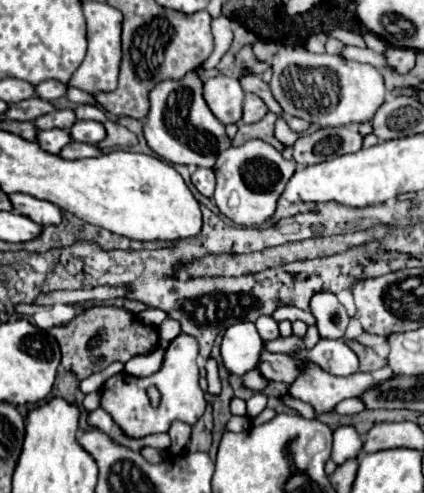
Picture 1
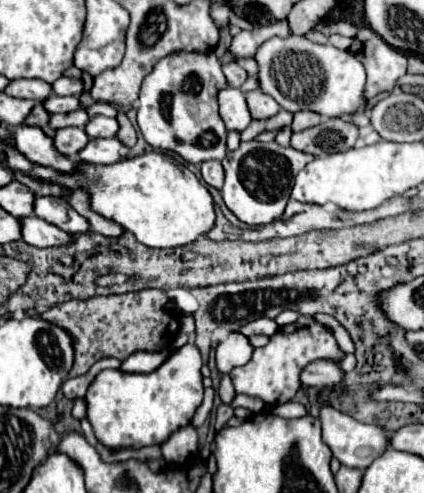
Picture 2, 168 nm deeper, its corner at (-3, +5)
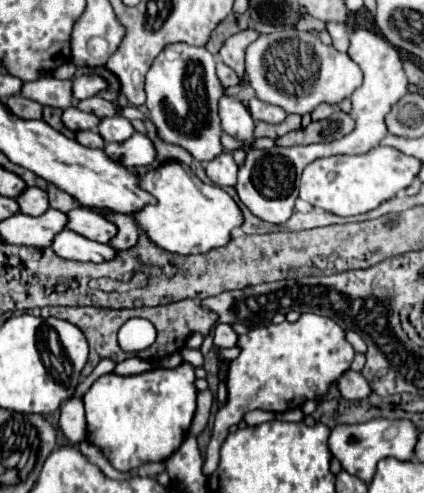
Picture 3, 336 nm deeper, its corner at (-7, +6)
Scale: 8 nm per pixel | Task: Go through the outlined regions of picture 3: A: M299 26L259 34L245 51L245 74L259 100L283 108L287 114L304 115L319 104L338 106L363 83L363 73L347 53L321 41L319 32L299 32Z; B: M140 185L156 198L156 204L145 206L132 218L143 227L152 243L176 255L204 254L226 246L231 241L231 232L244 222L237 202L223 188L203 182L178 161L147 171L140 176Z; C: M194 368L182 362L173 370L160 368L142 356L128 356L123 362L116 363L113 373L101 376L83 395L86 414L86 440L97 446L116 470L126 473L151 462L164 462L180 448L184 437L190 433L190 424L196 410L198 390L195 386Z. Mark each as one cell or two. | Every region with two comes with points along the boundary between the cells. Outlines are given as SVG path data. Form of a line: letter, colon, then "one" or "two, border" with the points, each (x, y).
A: one
B: one
C: two, border (155, 366), (147, 371), (132, 375), (113, 373)

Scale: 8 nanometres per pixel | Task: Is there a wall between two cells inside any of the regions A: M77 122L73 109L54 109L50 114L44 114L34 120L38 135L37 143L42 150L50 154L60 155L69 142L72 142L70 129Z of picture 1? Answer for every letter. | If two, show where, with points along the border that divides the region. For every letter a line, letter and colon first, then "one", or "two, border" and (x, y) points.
A: two, border (69, 130), (54, 127), (38, 131)

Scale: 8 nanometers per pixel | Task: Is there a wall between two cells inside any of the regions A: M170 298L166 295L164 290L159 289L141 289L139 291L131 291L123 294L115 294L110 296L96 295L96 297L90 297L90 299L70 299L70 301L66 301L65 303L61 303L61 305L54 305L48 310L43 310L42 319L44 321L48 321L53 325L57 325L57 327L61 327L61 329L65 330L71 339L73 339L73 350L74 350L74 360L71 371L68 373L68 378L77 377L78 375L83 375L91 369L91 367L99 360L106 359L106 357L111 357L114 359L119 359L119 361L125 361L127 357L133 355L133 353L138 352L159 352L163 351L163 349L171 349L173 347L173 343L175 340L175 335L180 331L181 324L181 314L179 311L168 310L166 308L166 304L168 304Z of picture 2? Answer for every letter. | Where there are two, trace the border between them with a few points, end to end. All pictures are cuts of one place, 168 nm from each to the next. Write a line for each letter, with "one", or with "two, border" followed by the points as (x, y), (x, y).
A: one

